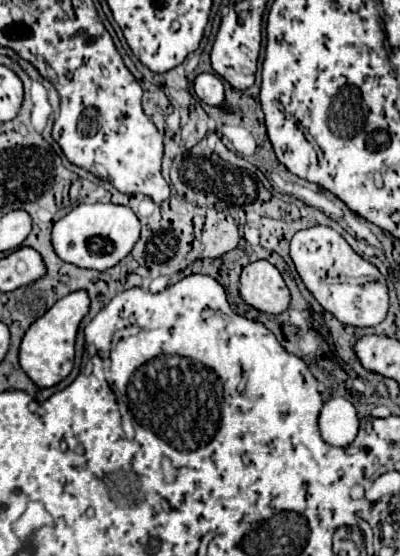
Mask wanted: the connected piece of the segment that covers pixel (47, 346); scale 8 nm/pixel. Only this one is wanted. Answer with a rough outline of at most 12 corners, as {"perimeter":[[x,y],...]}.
{"perimeter":[[87,292],[57,300],[25,332],[19,364],[37,388],[75,360]]}

